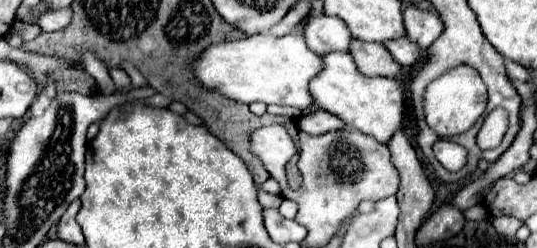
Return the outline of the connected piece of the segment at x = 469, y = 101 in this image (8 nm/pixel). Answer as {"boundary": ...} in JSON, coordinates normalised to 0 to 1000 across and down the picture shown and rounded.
{"boundary":[[[849,262],[808,319],[790,375],[790,464],[797,512],[816,552],[857,544],[875,520],[905,440],[905,343],[875,262]]]}

